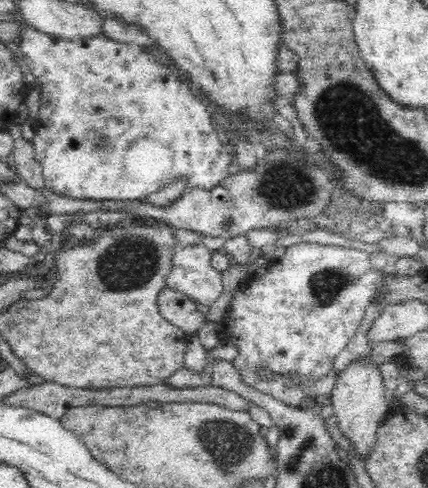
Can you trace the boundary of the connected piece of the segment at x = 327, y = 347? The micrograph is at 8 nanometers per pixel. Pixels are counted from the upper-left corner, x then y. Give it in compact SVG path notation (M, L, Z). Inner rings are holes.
M308 242L296 243L289 246L279 261L273 261L269 264L268 270L264 273L264 276L258 276L258 278L247 277L242 281L239 290L236 290L231 298L229 319L232 320L232 324L230 324L230 327L225 328L225 336L223 338L225 341L230 342L230 344L234 344L238 350L237 357L231 363L234 365L234 368L238 370L246 384L249 384L260 392L269 394L290 406L298 407L304 405L304 398L306 398L310 386L312 386L316 380L324 378L324 376L332 370L332 361L338 354L340 354L340 352L342 352L342 350L344 350L344 348L346 348L346 344L348 344L352 336L356 334L356 329L359 328L365 317L365 312L367 306L372 301L372 296L377 292L377 287L380 287L383 282L383 276L384 272L382 270L378 271L372 267L372 264L370 263L370 254L362 250L354 249L352 247L347 248ZM264 369L270 369L270 371L272 371L272 378L270 378L270 380L265 379L265 374L263 374ZM294 372L299 375L299 383L290 387L290 385L284 383L284 380L288 378L288 374L294 374Z

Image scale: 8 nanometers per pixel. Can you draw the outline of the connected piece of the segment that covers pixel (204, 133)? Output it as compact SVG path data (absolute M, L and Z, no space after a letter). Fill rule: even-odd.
M22 22L22 36L20 36L19 42L15 45L15 48L18 51L21 51L23 54L23 60L28 65L30 74L34 76L34 80L38 90L41 92L41 104L39 107L39 116L34 122L35 135L31 140L34 149L36 150L36 155L38 161L42 164L43 167L43 181L45 182L45 189L52 190L54 193L58 193L60 195L66 195L70 198L78 198L79 200L138 200L146 198L146 196L150 196L150 194L154 194L154 192L160 191L162 188L169 186L176 178L186 178L188 180L187 189L198 189L212 191L214 188L218 187L228 176L230 176L230 172L228 172L228 168L232 162L234 162L234 156L227 153L220 142L220 138L218 138L218 134L212 126L212 111L210 110L210 105L202 99L192 88L189 81L180 80L178 78L178 74L172 70L172 68L166 68L166 63L159 61L156 54L154 54L150 49L145 49L140 45L131 45L125 42L116 42L115 40L109 39L104 35L98 35L96 37L78 37L74 40L64 40L60 37L53 37L52 35L40 32L38 30L34 30L29 25L24 25Z

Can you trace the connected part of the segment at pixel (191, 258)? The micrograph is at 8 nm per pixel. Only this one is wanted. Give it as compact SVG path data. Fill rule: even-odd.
M204 243L178 247L167 287L186 294L196 303L212 306L224 292L222 273L210 263L213 253Z

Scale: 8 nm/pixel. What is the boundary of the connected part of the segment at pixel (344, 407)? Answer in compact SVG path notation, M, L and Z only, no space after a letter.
M370 354L346 365L344 370L337 374L336 386L331 394L331 412L340 431L353 444L355 452L365 458L376 445L376 432L382 422L384 413L388 410L390 400L386 396L384 378L380 375L378 365L372 363Z

